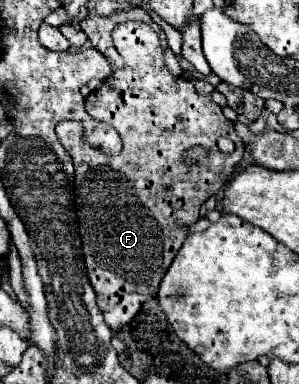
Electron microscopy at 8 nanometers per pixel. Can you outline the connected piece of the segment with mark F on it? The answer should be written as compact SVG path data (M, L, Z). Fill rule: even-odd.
M137 21L121 23L113 31L113 41L115 49L121 53L127 65L123 69L117 69L109 79L103 81L99 89L95 89L85 99L85 109L95 119L105 121L117 129L123 141L123 151L117 157L107 157L105 153L91 149L87 143L81 141L81 121L61 121L55 131L75 163L75 205L87 275L97 293L97 305L107 325L117 331L137 315L137 311L149 297L157 295L167 267L189 235L189 225L201 219L201 205L209 197L217 195L223 189L227 177L233 175L233 169L239 163L245 145L235 133L233 123L225 119L221 107L215 105L209 95L199 95L193 89L191 81L175 77L167 71L167 67L163 65L163 49L159 45L159 37L149 25ZM219 137L229 137L235 143L235 151L229 155L221 153L217 149ZM193 147L207 149L207 155L201 161L187 165L183 161L185 151ZM177 221L183 221L185 227L177 227Z

